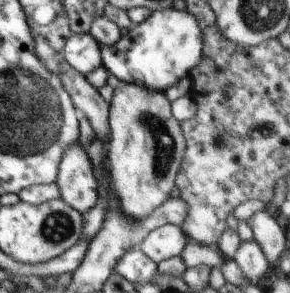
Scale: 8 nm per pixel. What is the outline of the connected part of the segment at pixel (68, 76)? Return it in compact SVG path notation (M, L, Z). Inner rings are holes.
M60 53L60 79L64 89L70 95L72 103L76 109L79 109L88 117L90 125L94 130L95 137L104 139L107 143L110 134L109 109L110 104L104 101L100 95L99 89L88 83L88 79L82 73L66 62L62 53Z

